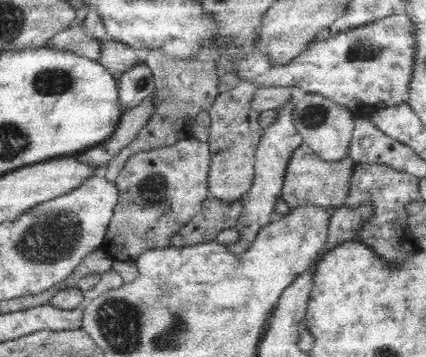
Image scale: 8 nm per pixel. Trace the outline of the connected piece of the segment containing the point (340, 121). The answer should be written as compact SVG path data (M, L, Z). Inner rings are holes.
M306 95L297 104L293 104L292 118L296 129L302 136L303 143L310 146L320 159L328 163L342 161L344 157L349 157L349 147L353 137L355 118L353 110L340 105L320 95Z

